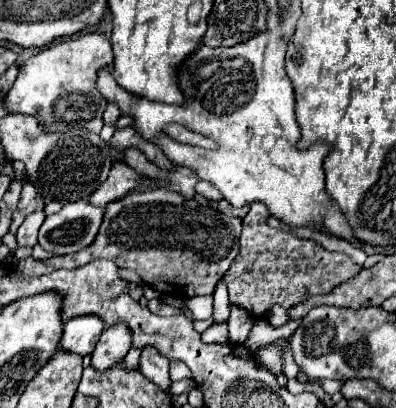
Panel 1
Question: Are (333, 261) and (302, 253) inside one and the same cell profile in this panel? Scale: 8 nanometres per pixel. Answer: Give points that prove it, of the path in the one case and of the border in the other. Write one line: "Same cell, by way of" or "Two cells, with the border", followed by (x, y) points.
Same cell, by way of (324, 253), (317, 256)

